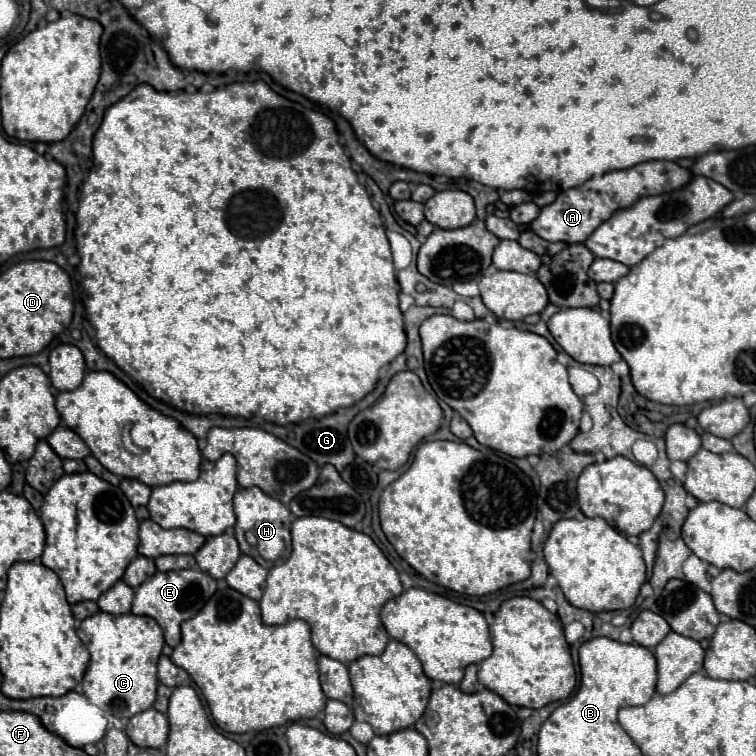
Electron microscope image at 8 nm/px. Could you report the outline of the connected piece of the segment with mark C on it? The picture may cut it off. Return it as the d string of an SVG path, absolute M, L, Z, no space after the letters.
M97 612L79 624L77 636L81 638L81 642L87 646L89 654L91 654L91 662L85 670L81 684L83 684L83 694L89 700L93 700L93 704L99 704L101 708L105 708L111 714L125 718L125 720L143 712L143 710L149 710L153 706L155 694L157 694L157 660L159 660L161 648L165 644L163 630L159 628L159 624L153 618L137 616L131 612L121 614L121 616Z

